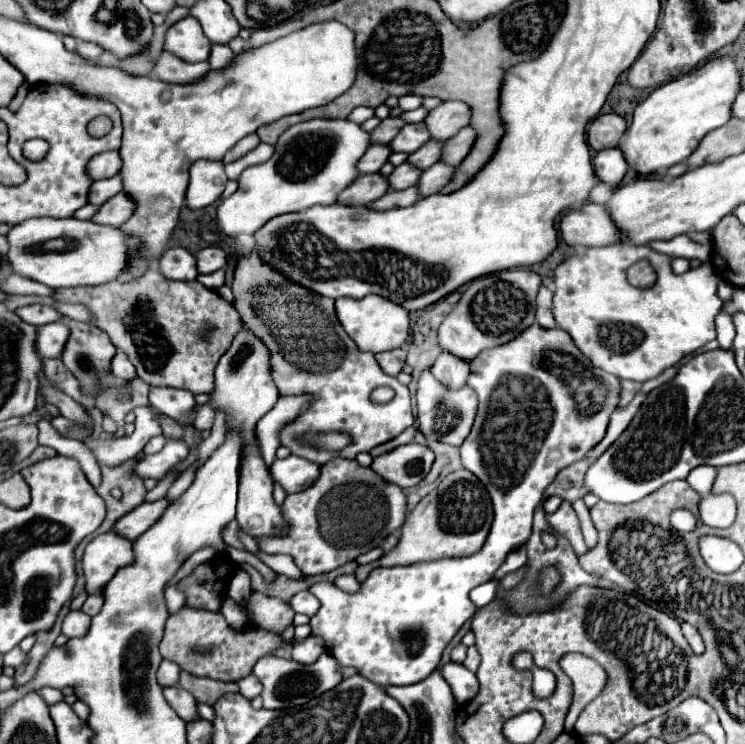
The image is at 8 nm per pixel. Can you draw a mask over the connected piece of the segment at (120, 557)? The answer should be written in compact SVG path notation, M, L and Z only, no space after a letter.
M115 531L97 535L83 555L83 573L87 579L87 593L103 593L105 585L113 579L117 569L131 565L133 541L127 541Z

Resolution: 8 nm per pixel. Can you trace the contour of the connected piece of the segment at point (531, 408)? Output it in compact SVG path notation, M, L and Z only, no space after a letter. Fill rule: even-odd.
M533 323L525 333L521 333L521 337L515 337L515 341L509 341L509 345L501 345L497 349L485 349L485 353L479 353L475 357L473 363L469 363L471 367L471 373L469 373L469 379L467 379L467 385L477 393L477 399L479 399L479 407L477 407L477 415L475 415L475 423L471 427L471 433L469 437L463 441L461 445L461 461L463 461L463 467L471 473L475 473L483 485L487 487L489 495L491 495L491 501L493 501L493 509L495 509L495 519L493 519L493 525L491 525L491 531L489 531L489 537L483 545L483 549L471 557L461 557L461 559L441 559L441 561L427 561L427 563L417 563L417 565L407 565L407 567L381 567L381 569L373 569L373 573L367 577L367 581L361 585L361 589L355 593L355 595L349 595L349 593L341 593L341 589L337 589L333 583L315 583L309 591L321 601L321 607L319 611L311 617L309 625L313 629L315 635L321 635L325 639L325 647L329 653L333 653L337 657L337 661L343 665L343 667L355 667L359 671L359 675L371 679L373 683L381 685L381 687L387 687L387 685L413 685L413 683L419 683L421 679L427 679L439 665L439 659L441 659L441 653L443 649L449 645L449 641L453 639L453 635L463 627L463 623L467 619L471 619L477 611L477 607L471 603L469 599L469 591L481 583L487 583L493 573L497 571L497 567L505 561L507 553L525 545L529 535L531 535L531 523L533 523L533 511L535 507L539 505L539 501L543 499L543 493L545 489L551 485L551 481L555 479L555 475L563 469L563 467L569 467L577 461L581 461L603 437L605 437L605 431L607 431L607 425L609 425L609 417L611 413L615 411L617 403L619 403L619 385L615 387L613 393L609 393L609 385L605 385L605 377L601 377L601 369L597 367L587 367L583 365L581 361L577 361L575 357L581 357L581 353L577 353L577 349L573 349L573 339L569 337L569 333L561 331L561 329L543 329L541 325ZM547 351L557 351L559 357L543 357Z

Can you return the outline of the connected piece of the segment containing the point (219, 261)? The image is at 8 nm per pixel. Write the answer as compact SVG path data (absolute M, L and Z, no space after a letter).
M205 247L197 253L199 273L213 273L223 267L225 267L225 251L219 251L219 247Z

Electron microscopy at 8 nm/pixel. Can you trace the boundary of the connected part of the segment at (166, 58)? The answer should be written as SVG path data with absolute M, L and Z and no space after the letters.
M161 51L159 59L153 67L153 77L165 81L165 83L191 83L203 77L209 71L209 61L203 63L187 63L167 51Z

